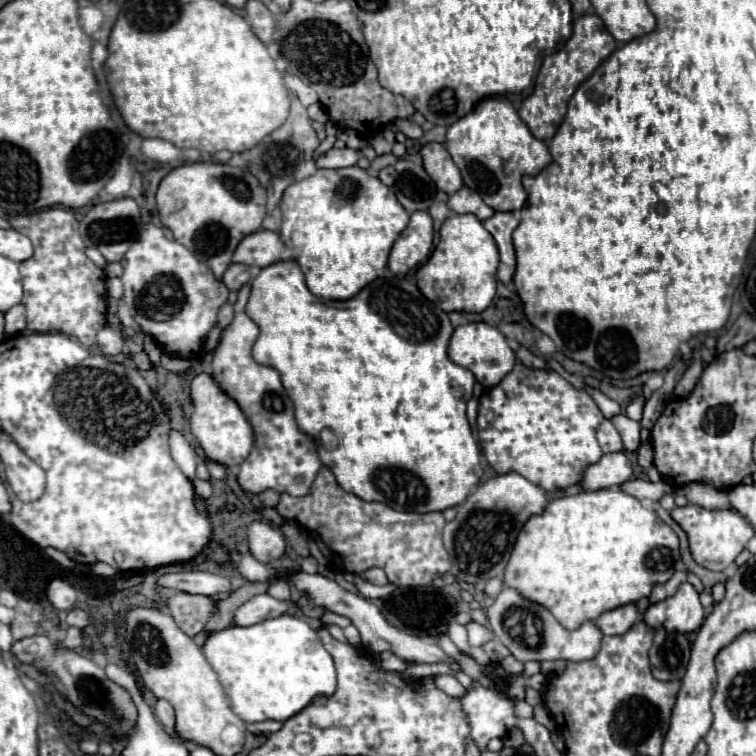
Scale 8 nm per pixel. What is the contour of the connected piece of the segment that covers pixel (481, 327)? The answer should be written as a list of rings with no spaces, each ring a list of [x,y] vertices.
[[[468,323],[468,325],[456,327],[448,345],[448,357],[456,365],[470,369],[476,381],[486,389],[498,385],[500,377],[504,377],[504,373],[510,373],[512,367],[516,365],[516,355],[512,353],[508,339],[488,323]]]

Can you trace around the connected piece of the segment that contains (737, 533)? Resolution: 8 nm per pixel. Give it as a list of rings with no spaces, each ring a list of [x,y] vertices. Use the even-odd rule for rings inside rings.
[[[684,505],[684,507],[672,509],[670,517],[686,531],[690,553],[692,553],[694,561],[700,567],[710,569],[710,571],[724,571],[730,563],[734,563],[734,559],[746,547],[750,537],[754,537],[752,525],[734,509],[706,511],[698,505]]]

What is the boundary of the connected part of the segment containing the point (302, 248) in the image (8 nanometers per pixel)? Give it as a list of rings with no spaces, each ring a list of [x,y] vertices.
[[[330,149],[316,161],[316,167],[320,169],[308,179],[292,183],[276,204],[280,207],[278,228],[279,233],[282,233],[282,241],[292,248],[292,255],[306,277],[306,287],[320,299],[352,299],[360,289],[380,277],[382,269],[388,263],[388,253],[396,237],[404,231],[404,225],[408,225],[410,215],[400,205],[400,201],[396,201],[396,195],[378,177],[372,177],[368,171],[360,169],[356,161],[358,151],[354,149]]]

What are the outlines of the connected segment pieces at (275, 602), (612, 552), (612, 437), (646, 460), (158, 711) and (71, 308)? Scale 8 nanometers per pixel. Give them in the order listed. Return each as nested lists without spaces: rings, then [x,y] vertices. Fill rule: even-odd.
[[[262,593],[262,595],[252,597],[252,601],[244,603],[236,611],[234,623],[242,625],[242,627],[248,627],[248,625],[260,623],[264,619],[274,619],[274,617],[284,615],[292,605],[294,605],[292,601],[280,601],[280,599],[274,599],[268,593]]]
[[[602,489],[602,491],[582,491],[578,495],[570,495],[570,497],[560,497],[560,499],[552,499],[544,513],[536,515],[536,517],[530,517],[522,529],[522,535],[518,537],[514,549],[512,549],[512,555],[510,555],[510,561],[506,563],[506,569],[504,569],[504,587],[510,587],[510,589],[516,589],[522,597],[526,597],[528,601],[532,603],[538,603],[542,607],[546,607],[558,621],[560,625],[564,625],[566,629],[578,629],[584,621],[594,621],[598,619],[604,611],[610,611],[610,609],[616,609],[616,607],[622,607],[626,603],[634,603],[642,597],[648,597],[652,587],[658,585],[658,583],[664,583],[672,577],[674,573],[674,565],[680,561],[680,551],[678,551],[678,537],[676,533],[664,523],[658,519],[658,515],[646,507],[642,507],[642,503],[630,495],[626,495],[622,489]]]
[[[602,421],[602,425],[596,431],[596,437],[598,437],[598,443],[600,443],[604,453],[614,453],[614,451],[624,449],[620,433],[616,431],[616,427],[610,421]]]
[[[642,443],[640,449],[638,449],[638,461],[644,469],[648,469],[652,465],[652,459],[654,459],[654,451],[652,451],[652,445],[648,443]]]
[[[158,699],[156,707],[154,707],[154,715],[166,731],[172,731],[172,727],[174,727],[174,709],[166,699]]]
[[[48,209],[32,215],[10,217],[8,223],[30,237],[34,255],[20,263],[28,329],[38,333],[58,331],[94,345],[98,331],[106,325],[106,275],[84,253],[86,245],[78,233],[72,209]]]

